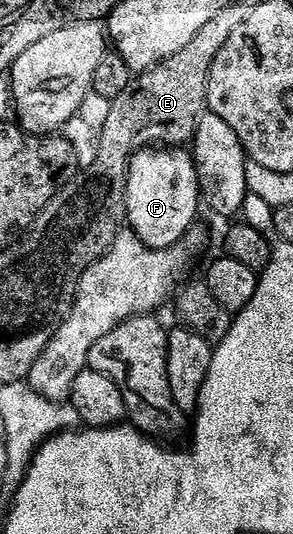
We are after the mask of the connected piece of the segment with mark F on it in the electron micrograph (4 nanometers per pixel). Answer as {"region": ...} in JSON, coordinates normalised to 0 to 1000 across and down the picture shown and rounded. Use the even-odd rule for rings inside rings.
{"region":[[[509,277],[502,281],[481,281],[474,288],[454,288],[433,313],[430,328],[437,326],[437,401],[430,393],[430,416],[444,421],[447,436],[461,438],[468,446],[485,449],[485,457],[498,457],[515,468],[563,468],[580,464],[594,457],[608,457],[625,449],[628,440],[645,431],[659,429],[662,418],[655,416],[669,408],[669,399],[689,393],[689,369],[679,330],[669,326],[669,305],[659,303],[659,290],[628,277]]]}

